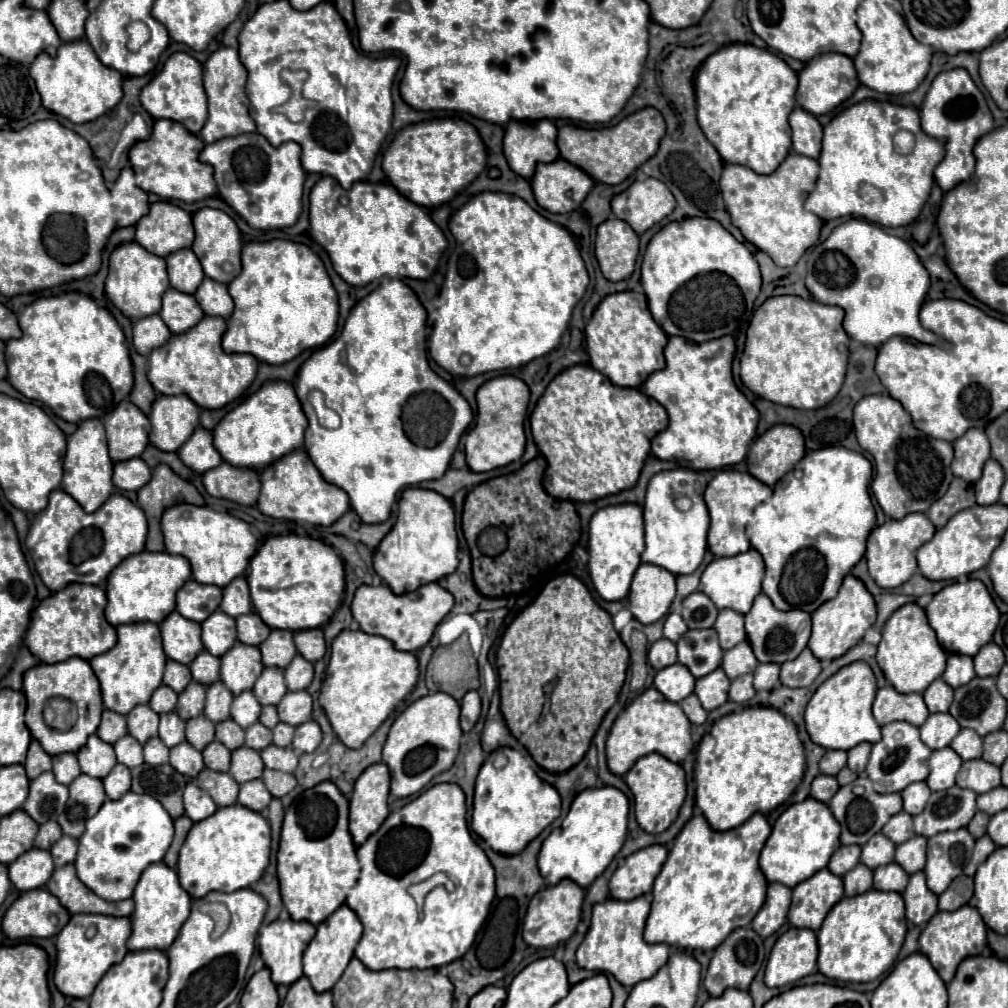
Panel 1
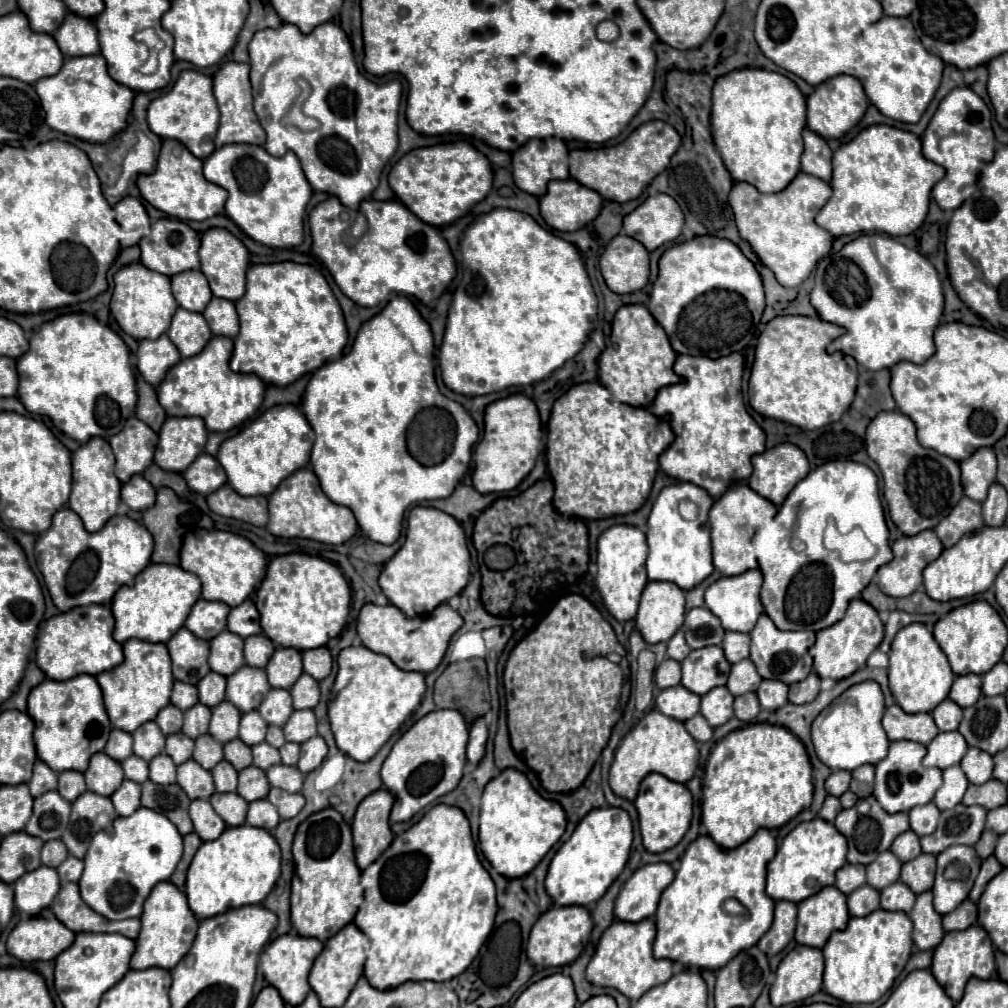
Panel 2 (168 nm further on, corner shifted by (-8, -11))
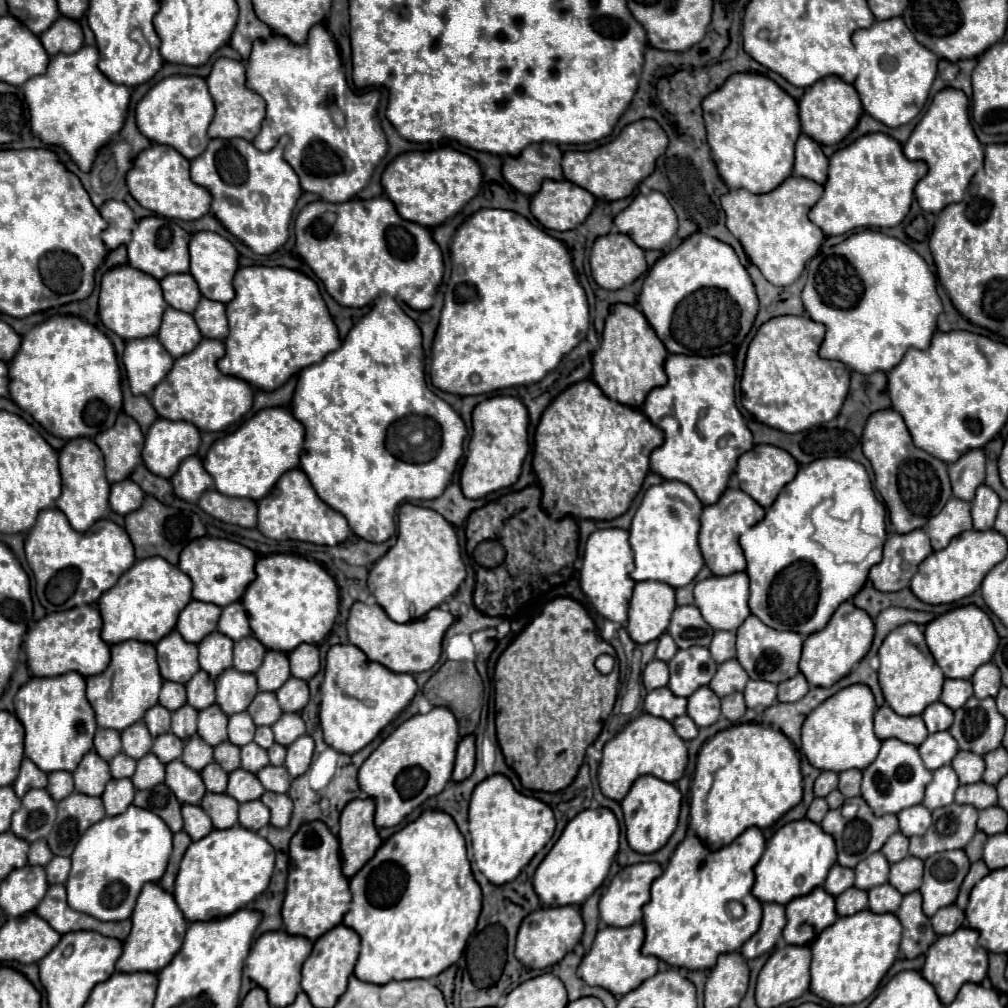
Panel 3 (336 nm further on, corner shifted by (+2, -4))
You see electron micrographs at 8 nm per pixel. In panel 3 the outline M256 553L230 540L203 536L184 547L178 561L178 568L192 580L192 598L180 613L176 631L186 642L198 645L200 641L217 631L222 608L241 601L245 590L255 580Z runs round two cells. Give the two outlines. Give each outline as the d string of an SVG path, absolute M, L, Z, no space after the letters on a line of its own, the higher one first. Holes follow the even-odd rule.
M206 535L184 547L177 565L192 580L193 600L225 608L234 601L241 601L245 590L255 580L257 559L256 553L242 544Z
M192 600L180 613L176 631L186 642L198 645L200 641L217 631L217 624L222 608L216 604Z

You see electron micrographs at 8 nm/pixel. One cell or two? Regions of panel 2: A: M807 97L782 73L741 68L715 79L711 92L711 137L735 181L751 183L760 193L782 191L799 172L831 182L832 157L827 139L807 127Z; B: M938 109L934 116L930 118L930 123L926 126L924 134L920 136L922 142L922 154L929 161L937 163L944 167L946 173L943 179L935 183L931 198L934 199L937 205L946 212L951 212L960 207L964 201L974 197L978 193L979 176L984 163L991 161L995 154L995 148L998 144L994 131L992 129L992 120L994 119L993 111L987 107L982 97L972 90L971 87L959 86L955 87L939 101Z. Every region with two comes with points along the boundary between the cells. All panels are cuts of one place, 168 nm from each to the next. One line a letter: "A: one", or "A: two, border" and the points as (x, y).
A: two, border (806, 126), (801, 133), (803, 146), (800, 156), (801, 171)
B: one

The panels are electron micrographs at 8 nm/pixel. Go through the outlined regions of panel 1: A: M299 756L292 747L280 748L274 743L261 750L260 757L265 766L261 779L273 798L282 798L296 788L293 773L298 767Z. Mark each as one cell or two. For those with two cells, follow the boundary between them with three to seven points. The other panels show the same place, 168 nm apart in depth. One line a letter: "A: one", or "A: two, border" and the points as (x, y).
A: two, border (265, 768), (279, 770), (292, 774)

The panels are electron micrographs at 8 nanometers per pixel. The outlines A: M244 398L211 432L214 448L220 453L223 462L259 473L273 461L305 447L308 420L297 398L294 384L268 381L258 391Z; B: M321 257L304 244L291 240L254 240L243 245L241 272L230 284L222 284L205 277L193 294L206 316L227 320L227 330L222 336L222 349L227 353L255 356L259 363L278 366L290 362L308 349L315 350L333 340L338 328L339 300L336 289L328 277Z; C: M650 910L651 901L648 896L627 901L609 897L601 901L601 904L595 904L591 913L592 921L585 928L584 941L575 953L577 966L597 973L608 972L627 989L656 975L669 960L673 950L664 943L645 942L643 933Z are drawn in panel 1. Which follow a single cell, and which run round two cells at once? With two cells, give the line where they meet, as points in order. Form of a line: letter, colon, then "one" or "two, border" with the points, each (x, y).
A: one
B: two, border (227, 285), (227, 290), (233, 303), (232, 311), (227, 321)
C: one

